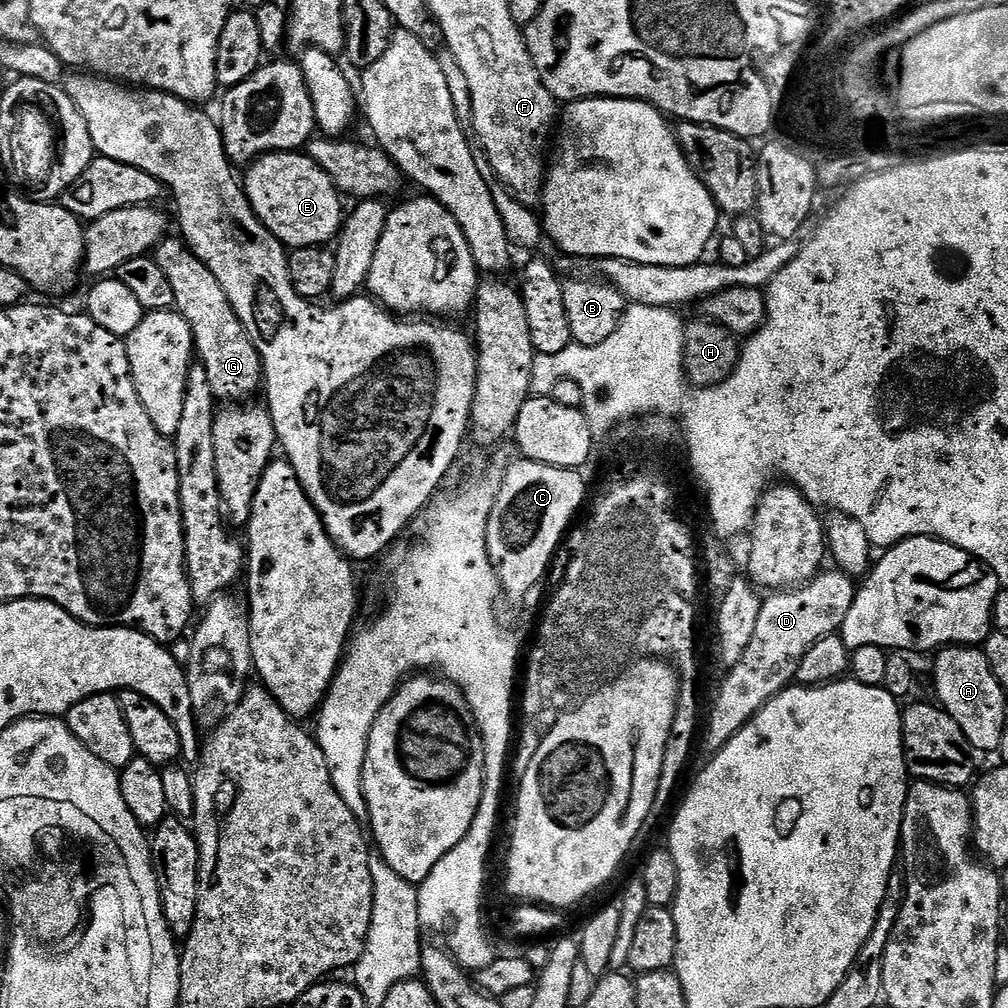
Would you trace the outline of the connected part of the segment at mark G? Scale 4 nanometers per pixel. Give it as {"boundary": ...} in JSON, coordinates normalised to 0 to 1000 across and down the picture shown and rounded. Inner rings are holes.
{"boundary":[[[174,237],[160,238],[153,247],[153,257],[157,264],[161,264],[161,272],[169,276],[169,284],[173,284],[174,309],[181,311],[185,319],[188,319],[190,333],[194,337],[193,352],[206,368],[208,384],[215,398],[249,398],[250,392],[259,388],[262,376],[262,359],[258,356],[258,348],[240,323],[236,312],[232,312],[232,304],[228,304],[228,296],[224,296],[220,280],[208,272],[208,268],[190,251],[182,237]]]}

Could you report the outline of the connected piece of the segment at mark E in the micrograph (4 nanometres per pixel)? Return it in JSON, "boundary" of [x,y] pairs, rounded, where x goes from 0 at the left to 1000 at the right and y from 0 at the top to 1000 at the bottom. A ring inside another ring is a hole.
{"boundary":[[[297,150],[268,151],[259,155],[257,159],[250,160],[245,171],[246,176],[241,176],[240,179],[242,192],[250,201],[255,216],[278,237],[279,242],[287,247],[315,246],[328,243],[336,235],[343,217],[342,207],[337,207],[338,191],[328,177],[304,153]]]}

